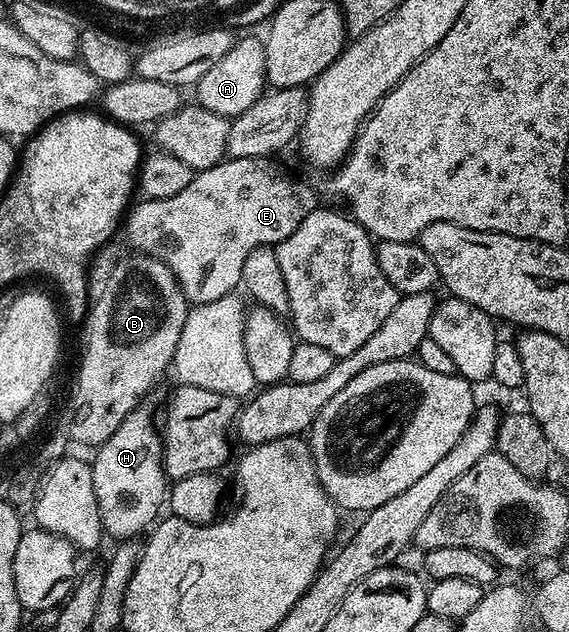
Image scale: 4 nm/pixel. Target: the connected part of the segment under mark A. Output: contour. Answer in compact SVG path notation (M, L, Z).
M237 37L230 52L226 52L226 56L222 56L222 60L218 60L218 64L210 68L210 72L203 74L194 87L195 101L199 106L229 120L246 112L246 108L257 102L265 90L266 52L259 37L257 39Z

